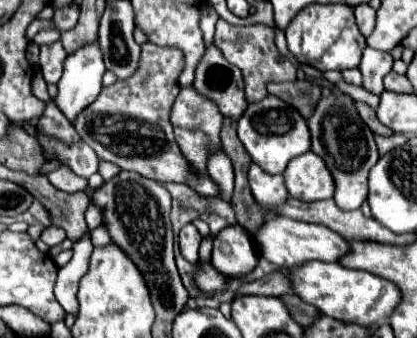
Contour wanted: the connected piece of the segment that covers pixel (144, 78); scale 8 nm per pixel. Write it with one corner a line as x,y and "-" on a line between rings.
143,44
137,72
127,80
117,80
113,86
103,88
97,100
79,114
75,130
101,160
113,162
121,170
133,170
157,182
187,184
201,196
219,198
219,186
207,172
199,174
193,170
173,136
169,112
179,94
177,78
181,68
183,54
179,54
179,50
163,50
155,44

